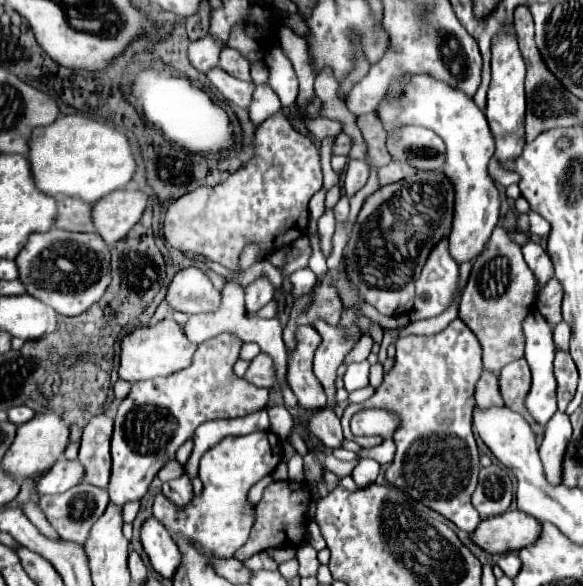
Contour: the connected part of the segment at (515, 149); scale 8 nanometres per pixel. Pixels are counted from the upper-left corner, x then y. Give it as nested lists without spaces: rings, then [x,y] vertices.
[[[504,24],[492,42],[492,82],[488,88],[488,106],[486,106],[488,126],[490,126],[492,138],[496,142],[496,152],[490,160],[488,174],[494,182],[500,182],[500,184],[516,184],[518,182],[518,174],[498,168],[498,162],[518,156],[524,146],[524,112],[526,112],[524,74],[526,74],[526,66],[520,56],[520,50],[518,50],[516,30],[512,24]]]

